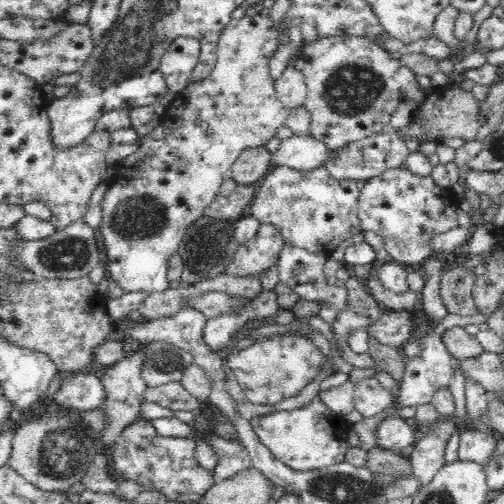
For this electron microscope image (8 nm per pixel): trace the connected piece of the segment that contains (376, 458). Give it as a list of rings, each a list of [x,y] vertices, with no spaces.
[[[378,446],[368,450],[365,466],[372,472],[387,474],[394,478],[412,471],[410,458],[392,449],[382,449]]]

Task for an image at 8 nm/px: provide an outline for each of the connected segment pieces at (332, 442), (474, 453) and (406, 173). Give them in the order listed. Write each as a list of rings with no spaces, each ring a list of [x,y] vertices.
[[[317,396],[301,408],[274,411],[266,416],[250,418],[249,421],[258,439],[276,455],[280,462],[295,471],[319,471],[342,462],[349,447],[346,438],[350,425],[342,416],[328,410]]]
[[[474,425],[460,435],[457,448],[458,461],[472,461],[486,464],[494,457],[494,450],[499,438],[488,434],[486,430],[478,430]]]
[[[404,165],[382,172],[380,176],[368,179],[359,194],[357,204],[358,219],[362,232],[371,231],[384,241],[388,254],[395,263],[421,265],[424,260],[436,254],[431,248],[430,241],[435,235],[448,232],[458,227],[458,214],[453,209],[455,200],[457,206],[464,205],[451,189],[436,186],[431,176],[416,176]]]

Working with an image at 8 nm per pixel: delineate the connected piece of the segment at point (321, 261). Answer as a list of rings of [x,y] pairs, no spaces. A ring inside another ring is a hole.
[[[284,244],[282,250],[280,250],[280,256],[278,256],[278,280],[270,282],[282,282],[296,294],[300,299],[311,300],[316,302],[324,302],[324,304],[330,304],[334,306],[336,310],[342,312],[350,306],[350,297],[348,297],[347,289],[340,288],[340,286],[330,286],[326,282],[325,275],[325,263],[329,256],[324,254],[317,254],[304,248],[294,246],[294,244]]]

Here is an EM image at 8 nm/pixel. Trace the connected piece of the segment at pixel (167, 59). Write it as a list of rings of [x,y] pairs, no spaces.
[[[179,36],[170,44],[160,64],[168,90],[178,94],[188,86],[187,80],[198,64],[200,53],[201,40],[198,37]]]

